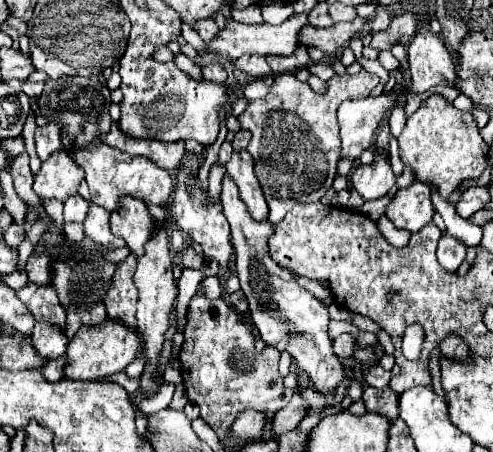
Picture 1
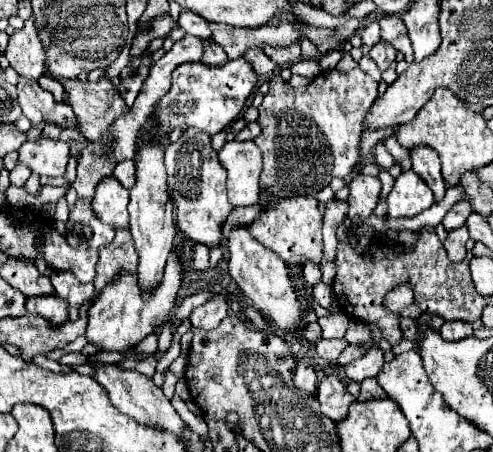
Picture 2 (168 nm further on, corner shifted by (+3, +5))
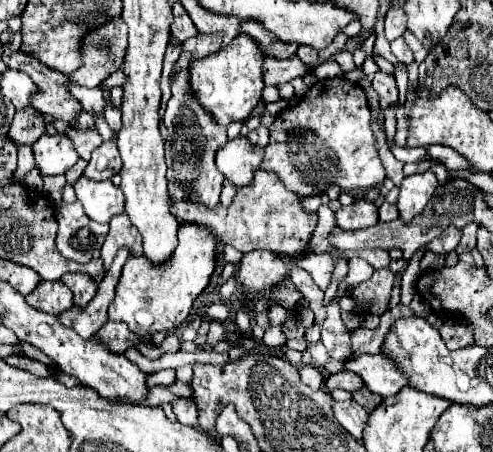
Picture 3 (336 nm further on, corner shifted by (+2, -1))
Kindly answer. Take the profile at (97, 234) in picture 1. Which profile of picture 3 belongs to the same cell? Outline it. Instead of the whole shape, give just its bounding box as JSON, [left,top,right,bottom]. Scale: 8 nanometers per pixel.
[56,201,108,263]

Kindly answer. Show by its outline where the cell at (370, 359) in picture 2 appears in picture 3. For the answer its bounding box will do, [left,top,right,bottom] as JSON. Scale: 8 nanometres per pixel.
[324,371,362,391]

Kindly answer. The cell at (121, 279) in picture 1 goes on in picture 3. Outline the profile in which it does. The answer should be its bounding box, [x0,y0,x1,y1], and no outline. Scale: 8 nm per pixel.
[102,213,142,267]

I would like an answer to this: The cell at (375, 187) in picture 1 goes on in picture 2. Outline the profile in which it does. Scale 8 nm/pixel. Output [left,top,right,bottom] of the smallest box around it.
[349,173,381,225]

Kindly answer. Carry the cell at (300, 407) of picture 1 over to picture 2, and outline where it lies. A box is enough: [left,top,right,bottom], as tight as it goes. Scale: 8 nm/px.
[293,361,319,395]

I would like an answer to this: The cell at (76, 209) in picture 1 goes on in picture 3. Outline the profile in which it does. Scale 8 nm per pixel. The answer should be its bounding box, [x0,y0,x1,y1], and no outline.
[84,141,122,181]

